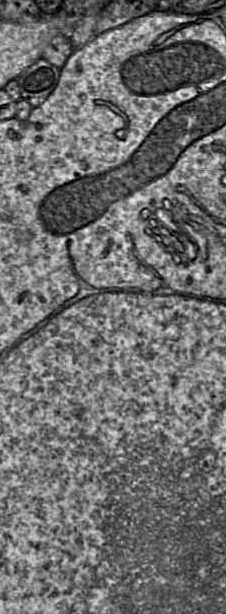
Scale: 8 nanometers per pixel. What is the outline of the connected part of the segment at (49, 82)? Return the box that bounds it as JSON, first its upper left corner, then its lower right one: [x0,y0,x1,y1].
[17,58,59,107]

